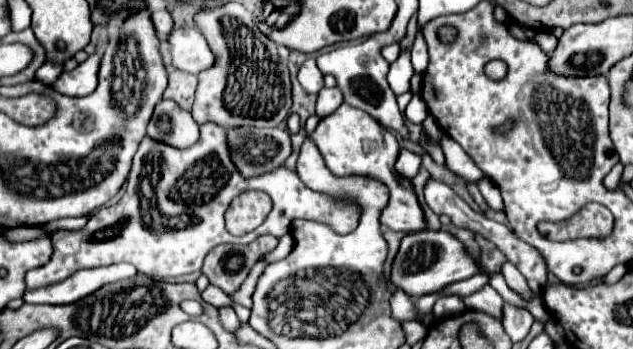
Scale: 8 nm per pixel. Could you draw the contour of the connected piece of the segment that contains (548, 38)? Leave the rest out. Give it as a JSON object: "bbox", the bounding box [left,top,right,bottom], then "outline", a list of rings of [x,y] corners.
{"bbox":[536,32,558,52],"outline":[[[540,32],[540,34],[536,36],[536,42],[540,44],[540,48],[542,48],[542,50],[552,52],[552,50],[554,50],[554,46],[558,44],[558,38],[556,38],[552,32]]]}

